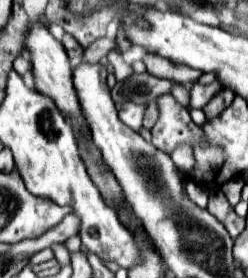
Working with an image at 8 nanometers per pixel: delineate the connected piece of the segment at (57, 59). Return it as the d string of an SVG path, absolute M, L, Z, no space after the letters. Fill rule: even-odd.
M32 25L30 35L26 39L26 45L28 45L28 51L32 55L32 73L36 79L36 89L40 93L44 93L46 97L52 97L52 101L56 101L56 107L66 115L66 119L70 121L70 125L76 133L80 153L84 153L88 149L90 129L88 129L88 123L84 121L84 113L80 113L80 103L76 101L76 89L72 89L72 65L68 61L68 55L64 51L62 43L56 41L46 27Z

